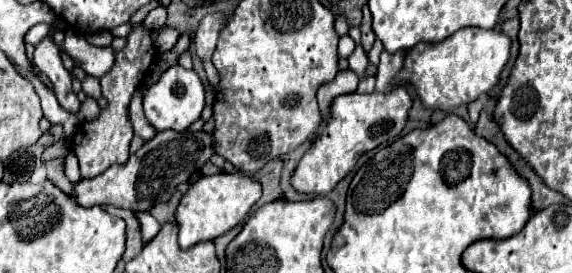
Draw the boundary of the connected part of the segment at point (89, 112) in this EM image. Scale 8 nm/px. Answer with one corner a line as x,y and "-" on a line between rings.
86,97
86,101
80,105
80,111
76,115
78,115
80,123
84,123
84,121
92,121
94,117
98,117
98,113
100,113
98,103
92,97

